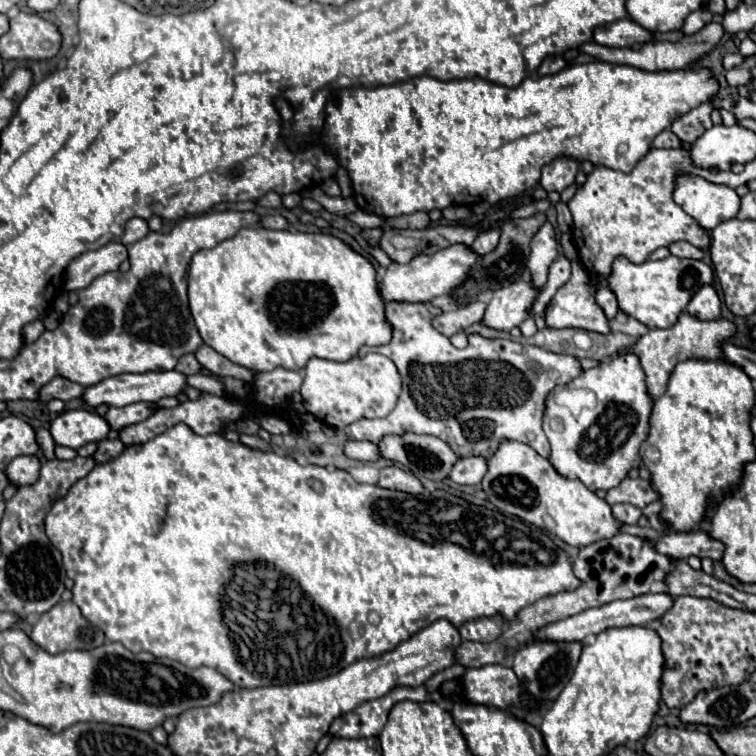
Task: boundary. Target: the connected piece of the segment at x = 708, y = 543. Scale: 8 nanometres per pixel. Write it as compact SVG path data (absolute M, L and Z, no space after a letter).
M694 531L694 533L668 533L654 541L654 549L662 555L668 555L670 559L688 559L692 555L704 559L710 557L712 561L718 561L722 557L724 545L720 541L710 539L706 531Z

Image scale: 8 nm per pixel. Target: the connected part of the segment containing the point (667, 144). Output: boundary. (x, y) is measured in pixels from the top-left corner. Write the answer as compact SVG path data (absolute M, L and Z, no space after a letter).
M664 129L662 133L658 133L656 135L656 139L652 141L652 147L662 147L662 149L676 149L676 147L680 147L680 139L672 133L672 131L668 131L668 129Z

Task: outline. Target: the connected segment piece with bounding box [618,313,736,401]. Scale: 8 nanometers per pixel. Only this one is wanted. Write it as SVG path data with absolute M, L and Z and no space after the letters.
M682 313L680 319L668 327L668 329L650 329L646 335L642 335L638 339L636 345L620 349L618 355L626 355L632 353L640 359L640 365L644 369L646 375L646 387L648 387L648 395L650 399L658 399L664 391L666 391L666 383L670 379L670 373L674 371L674 367L682 361L688 359L702 359L702 361L718 361L722 351L720 351L720 343L726 341L728 337L732 337L736 331L734 323L726 321L726 319L718 319L718 321L698 321L696 317Z

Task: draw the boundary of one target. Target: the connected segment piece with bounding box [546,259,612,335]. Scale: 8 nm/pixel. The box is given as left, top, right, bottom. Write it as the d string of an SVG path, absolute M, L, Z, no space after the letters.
M574 259L572 261L572 277L568 279L566 285L562 285L556 295L552 297L552 301L546 307L546 325L554 327L554 329L562 329L562 327L576 327L576 329L586 329L586 331L596 331L596 333L612 333L610 331L610 321L604 315L604 311L600 311L600 305L596 303L596 297L590 289L590 277L588 271L584 269L584 265Z

